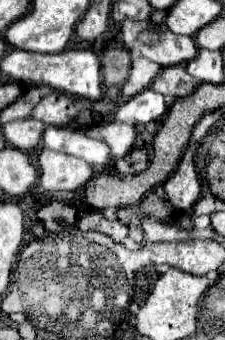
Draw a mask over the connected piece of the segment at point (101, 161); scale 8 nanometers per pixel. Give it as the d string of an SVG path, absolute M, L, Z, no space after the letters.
M48 126L42 136L42 146L48 150L68 152L70 156L86 160L94 168L102 168L110 160L110 152L108 152L106 142L88 138L82 132L70 130L70 128Z

